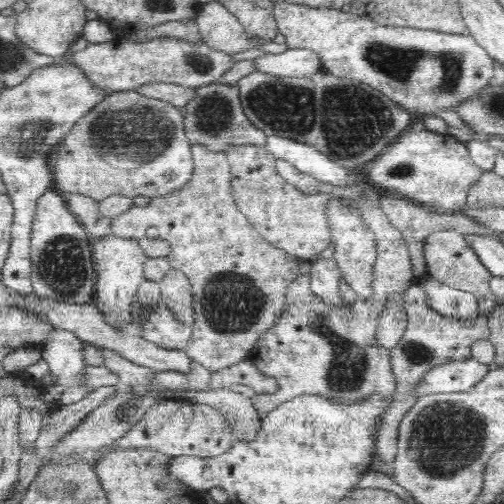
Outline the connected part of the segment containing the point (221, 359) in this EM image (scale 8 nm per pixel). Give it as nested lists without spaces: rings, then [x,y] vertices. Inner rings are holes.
[[[198,144],[192,145],[190,150],[194,172],[184,186],[172,194],[152,199],[144,208],[134,206],[114,217],[111,229],[116,236],[139,240],[145,237],[146,228],[155,226],[159,237],[172,245],[172,252],[167,256],[171,268],[182,271],[192,287],[194,324],[191,325],[192,338],[184,350],[193,362],[212,373],[246,359],[260,340],[259,336],[277,323],[285,306],[287,286],[301,274],[301,260],[264,240],[246,216],[239,212],[232,200],[231,174],[224,152],[211,151]]]

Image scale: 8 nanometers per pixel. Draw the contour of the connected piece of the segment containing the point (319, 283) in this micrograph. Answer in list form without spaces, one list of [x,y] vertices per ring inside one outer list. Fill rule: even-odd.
[[[314,258],[314,262],[311,262],[309,277],[310,288],[314,294],[334,308],[343,306],[342,297],[338,290],[338,284],[342,282],[343,274],[333,258],[318,260]]]

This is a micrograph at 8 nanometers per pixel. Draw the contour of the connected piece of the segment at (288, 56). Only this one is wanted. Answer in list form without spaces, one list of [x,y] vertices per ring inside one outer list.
[[[288,49],[280,54],[264,53],[254,58],[256,71],[278,77],[308,77],[323,70],[322,61],[311,50]]]

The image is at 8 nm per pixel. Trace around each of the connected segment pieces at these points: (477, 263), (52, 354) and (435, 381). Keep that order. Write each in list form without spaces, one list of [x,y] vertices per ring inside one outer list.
[[[446,230],[430,233],[423,241],[423,255],[425,256],[426,270],[432,279],[472,294],[476,297],[480,313],[486,315],[492,307],[496,306],[496,295],[489,287],[494,276],[488,272],[473,248],[470,248],[465,235]]]
[[[54,327],[48,340],[40,349],[41,358],[46,360],[50,375],[56,377],[56,384],[66,389],[69,386],[84,386],[91,390],[83,380],[83,370],[87,365],[83,348],[86,345],[70,331]]]
[[[473,357],[466,360],[448,360],[426,372],[412,393],[419,397],[438,393],[464,392],[488,375],[488,365]]]

